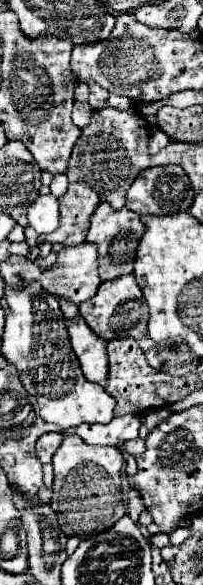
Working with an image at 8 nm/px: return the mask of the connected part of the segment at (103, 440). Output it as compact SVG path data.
M117 415L107 425L79 425L69 431L77 433L89 445L119 445L121 441L135 439L139 427L141 421L135 415Z

